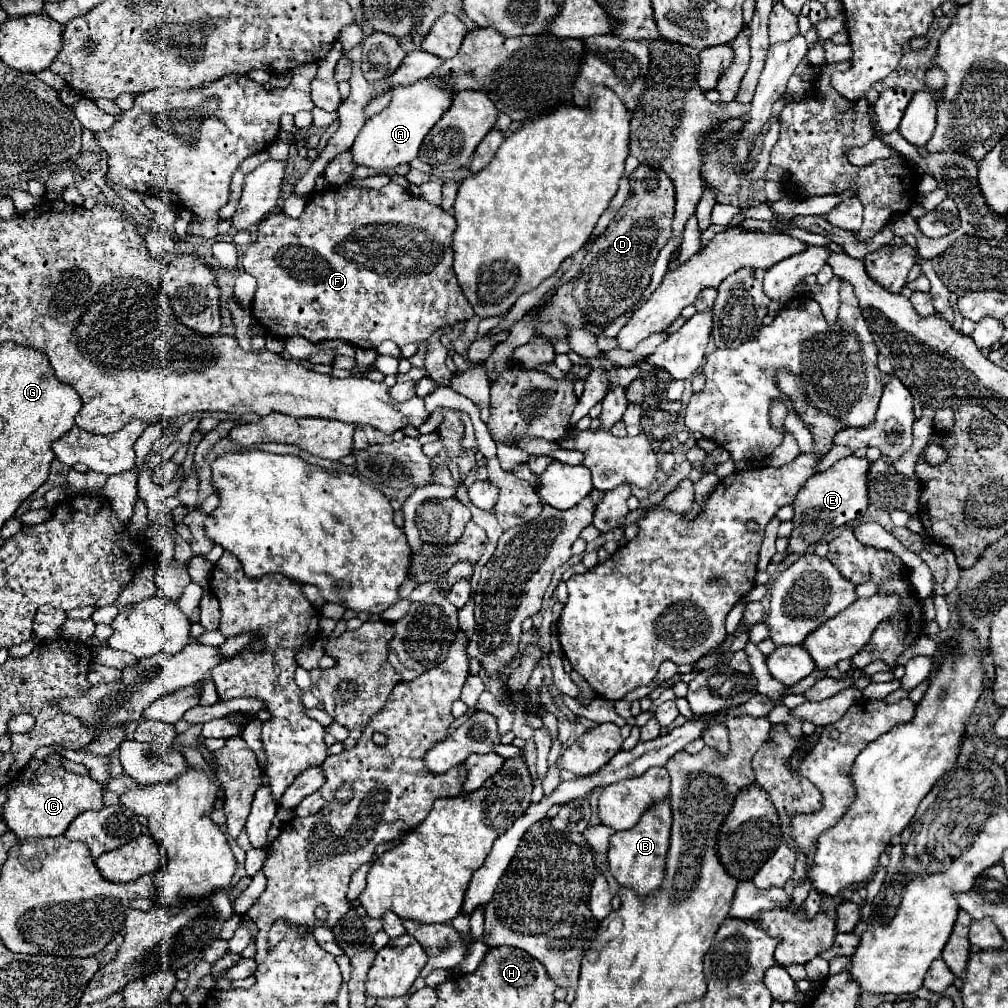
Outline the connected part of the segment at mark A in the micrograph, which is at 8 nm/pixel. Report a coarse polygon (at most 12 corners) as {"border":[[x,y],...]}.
{"border":[[423,78],[391,92],[351,146],[355,164],[415,160],[453,90]]}

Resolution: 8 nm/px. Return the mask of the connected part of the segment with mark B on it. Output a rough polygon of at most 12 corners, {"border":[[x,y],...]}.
{"border":[[651,804],[609,838],[609,870],[647,896],[661,884],[671,808]]}

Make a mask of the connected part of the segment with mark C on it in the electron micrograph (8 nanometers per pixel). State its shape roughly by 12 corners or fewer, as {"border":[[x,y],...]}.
{"border":[[43,764],[7,790],[19,838],[63,836],[105,786]]}

